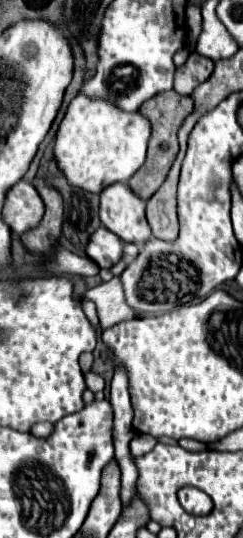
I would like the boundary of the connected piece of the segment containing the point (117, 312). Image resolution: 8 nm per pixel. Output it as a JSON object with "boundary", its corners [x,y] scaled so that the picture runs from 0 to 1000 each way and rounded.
{"boundary":[[[473,511],[440,526],[416,526],[383,537],[366,537],[342,552],[374,556],[399,567],[399,582],[407,582],[407,597],[416,597],[424,612],[465,608],[490,597],[523,597],[523,593],[564,589],[564,582],[514,563],[490,511]]]}

